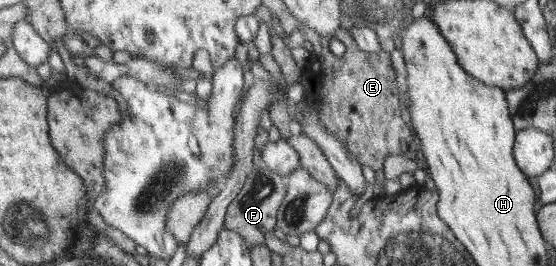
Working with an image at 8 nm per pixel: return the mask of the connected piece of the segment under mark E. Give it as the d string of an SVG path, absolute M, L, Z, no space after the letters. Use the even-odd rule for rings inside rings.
M340 28L334 37L346 47L341 56L335 56L331 50L327 56L327 48L323 46L323 42L327 42L327 35L315 31L315 38L321 44L313 44L300 79L306 90L306 100L301 103L306 104L308 114L317 112L326 127L351 149L360 163L373 171L383 170L385 159L391 155L404 154L415 159L417 150L421 150L421 140L408 127L410 121L399 96L397 70L391 54L382 49L376 53L361 49L354 35L345 28ZM403 141L407 149L401 146Z

